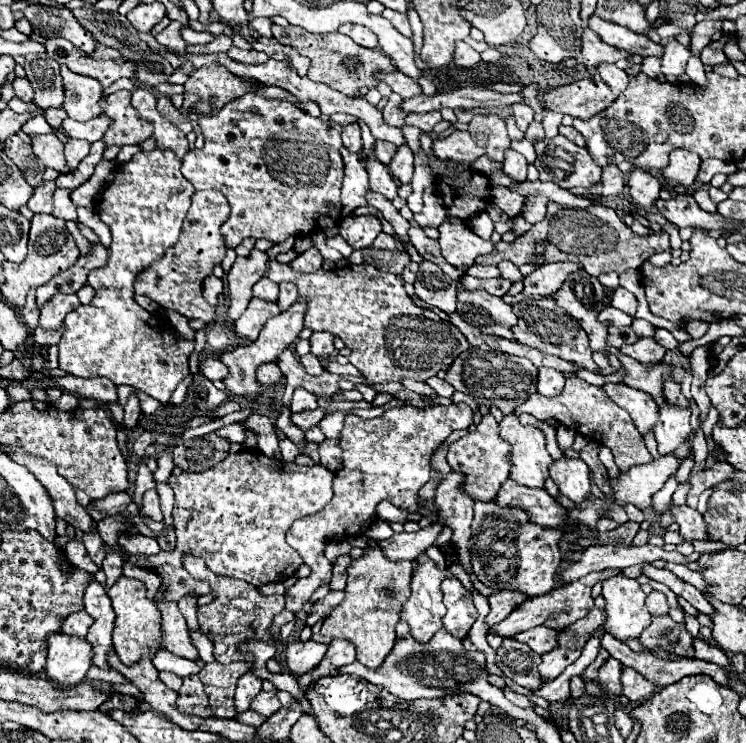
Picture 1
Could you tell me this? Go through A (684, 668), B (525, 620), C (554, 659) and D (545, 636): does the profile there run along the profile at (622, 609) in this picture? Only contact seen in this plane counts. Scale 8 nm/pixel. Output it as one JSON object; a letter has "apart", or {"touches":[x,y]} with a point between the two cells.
{"A":{"touches":[612,635]},"B":{"touches":[611,576]},"C":{"touches":[605,617]},"D":"apart"}

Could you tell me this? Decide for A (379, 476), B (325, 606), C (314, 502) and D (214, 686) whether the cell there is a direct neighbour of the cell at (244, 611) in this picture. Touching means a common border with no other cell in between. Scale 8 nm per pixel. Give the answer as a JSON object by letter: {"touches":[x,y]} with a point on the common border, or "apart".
{"A":{"touches":[285,601]},"B":"apart","C":{"touches":[217,573]},"D":{"touches":[232,662]}}

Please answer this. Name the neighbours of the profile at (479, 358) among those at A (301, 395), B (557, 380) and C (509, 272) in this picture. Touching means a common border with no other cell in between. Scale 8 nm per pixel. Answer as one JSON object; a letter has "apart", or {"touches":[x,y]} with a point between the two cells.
{"A":"apart","B":{"touches":[536,380]},"C":"apart"}

